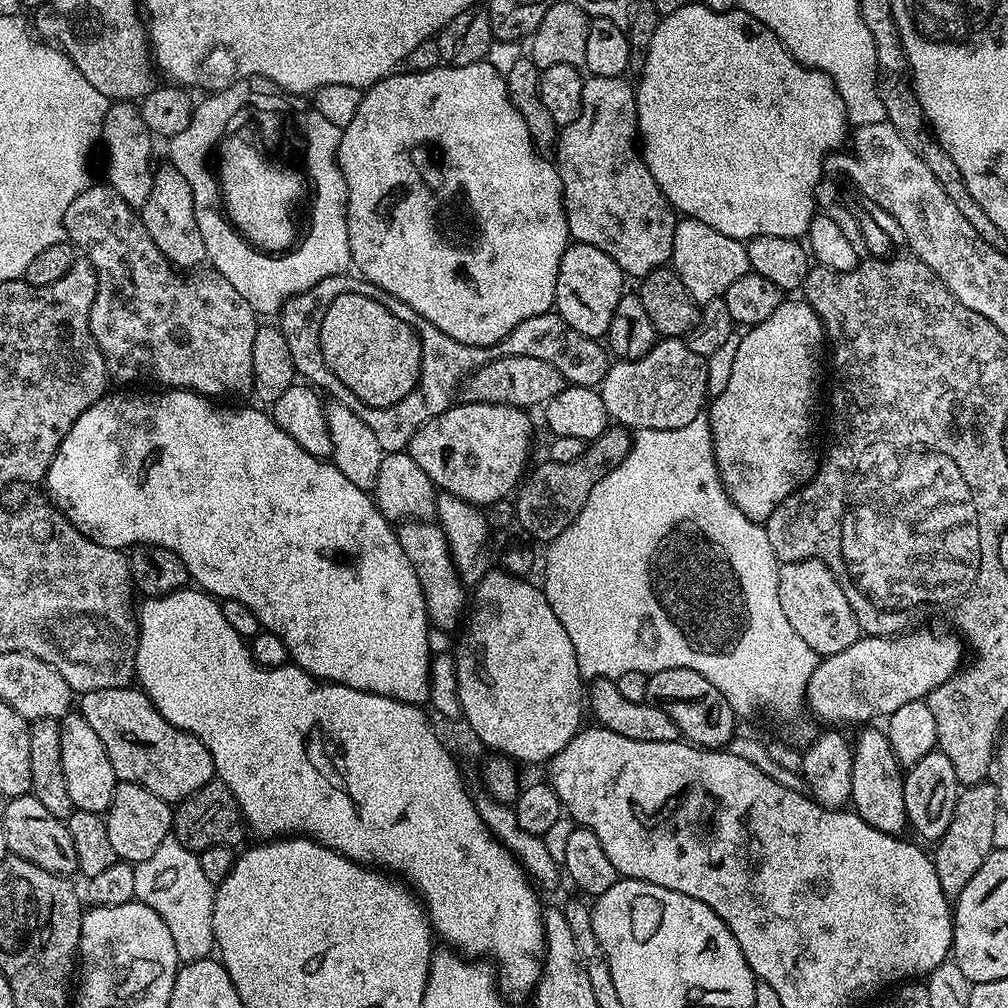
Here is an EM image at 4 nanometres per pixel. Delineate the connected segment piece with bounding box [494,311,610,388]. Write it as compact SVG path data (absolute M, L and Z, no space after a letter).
M555 311L543 312L518 322L518 326L514 326L514 330L510 330L510 334L506 334L506 338L495 345L494 352L496 356L542 358L542 362L555 366L568 384L587 388L596 388L604 381L610 363L610 353L599 339L578 334L578 330L557 316Z

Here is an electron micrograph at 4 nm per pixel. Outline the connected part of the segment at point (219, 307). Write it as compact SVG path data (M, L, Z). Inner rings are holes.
M93 182L89 184L74 202L70 202L70 210L64 215L64 231L67 239L77 249L82 251L83 259L92 263L92 269L96 271L96 293L94 294L94 306L90 306L90 334L94 334L94 342L98 342L98 350L102 350L104 361L108 364L108 374L113 381L121 380L121 385L132 386L135 380L153 380L153 385L170 388L187 388L190 392L196 392L200 396L209 398L221 398L220 396L236 396L239 392L247 393L252 386L252 355L254 354L254 334L258 327L258 313L222 278L222 274L215 270L196 270L191 273L188 281L184 281L179 271L173 268L172 263L154 246L154 238L146 234L146 226L140 221L137 209L132 208L107 182Z

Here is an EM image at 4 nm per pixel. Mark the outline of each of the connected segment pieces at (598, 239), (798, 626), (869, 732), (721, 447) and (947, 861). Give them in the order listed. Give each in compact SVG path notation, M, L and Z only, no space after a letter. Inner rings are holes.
M589 75L585 79L580 116L560 128L554 163L564 191L569 237L581 244L598 246L602 254L610 254L625 277L643 278L671 261L678 216L662 194L658 182L654 182L654 174L650 174L644 165L636 126L636 89L626 81L624 76Z
M799 560L780 564L778 602L782 602L782 610L786 613L790 626L794 626L794 634L798 634L798 638L802 638L806 646L814 649L817 657L838 654L846 650L846 646L854 646L854 642L862 635L858 618L854 610L850 610L850 602L846 602L846 594L842 594L842 586L838 586L838 578L834 578L834 574L820 560Z
M865 727L852 750L852 783L851 807L857 816L862 817L870 826L883 832L900 834L908 828L906 818L906 798L904 797L904 772L902 765L894 754L888 741L887 731Z
M796 298L781 299L778 310L774 310L774 314L770 314L770 318L766 318L766 322L758 322L751 325L745 331L748 333L740 341L738 341L739 339L735 341L735 344L737 343L736 353L733 354L732 365L728 368L728 381L725 382L724 389L717 394L716 401L714 401L714 396L706 412L708 425L712 431L714 458L716 459L716 465L720 471L724 488L728 492L728 497L736 503L738 510L742 510L742 514L746 514L746 518L761 522L768 521L770 514L774 514L774 510L783 500L794 495L802 485L810 483L812 475L815 474L818 467L818 452L816 456L815 450L812 449L812 411L816 408L816 383L820 380L820 355L823 352L825 355L826 337L818 314L809 306L808 301L803 298L792 299Z
M992 782L970 784L961 791L956 799L954 815L950 817L950 826L946 826L946 834L935 845L934 863L938 874L938 883L942 886L942 894L955 898L966 890L966 882L978 874L982 862L994 851L994 818L998 815L996 785Z

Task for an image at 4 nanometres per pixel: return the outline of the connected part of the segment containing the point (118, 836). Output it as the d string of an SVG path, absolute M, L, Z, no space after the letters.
M117 783L114 798L104 816L106 834L110 834L110 846L114 846L117 858L133 866L150 858L150 854L172 836L173 811L169 801L158 798L158 794L150 794L150 790L140 784Z

